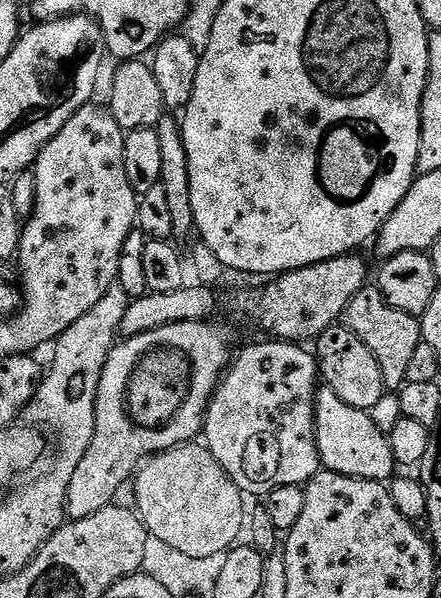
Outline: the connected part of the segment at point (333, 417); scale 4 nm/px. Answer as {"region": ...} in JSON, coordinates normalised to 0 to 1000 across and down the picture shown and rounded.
{"region":[[[728,651],[714,669],[710,702],[719,712],[719,756],[728,759],[735,786],[807,801],[882,804],[893,799],[896,776],[880,726],[841,704],[834,687],[805,684],[769,671],[755,654]]]}

